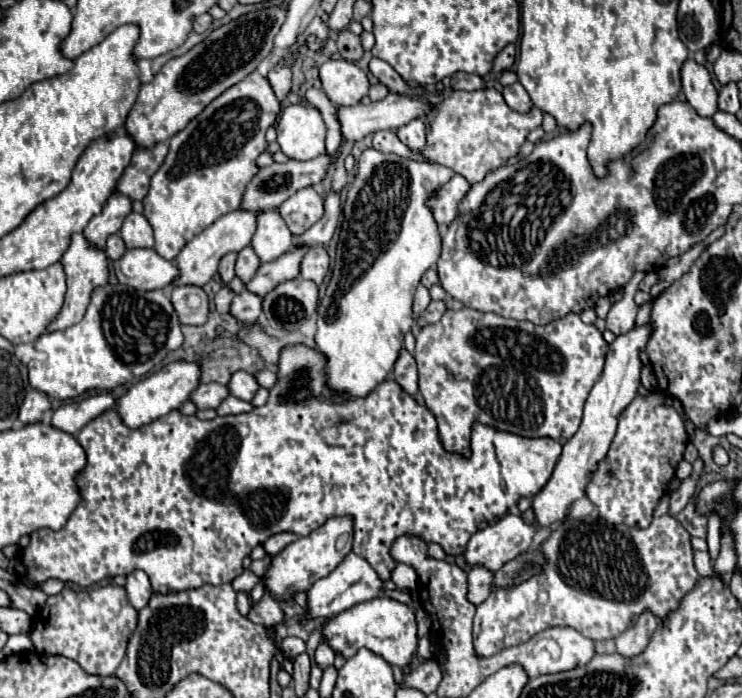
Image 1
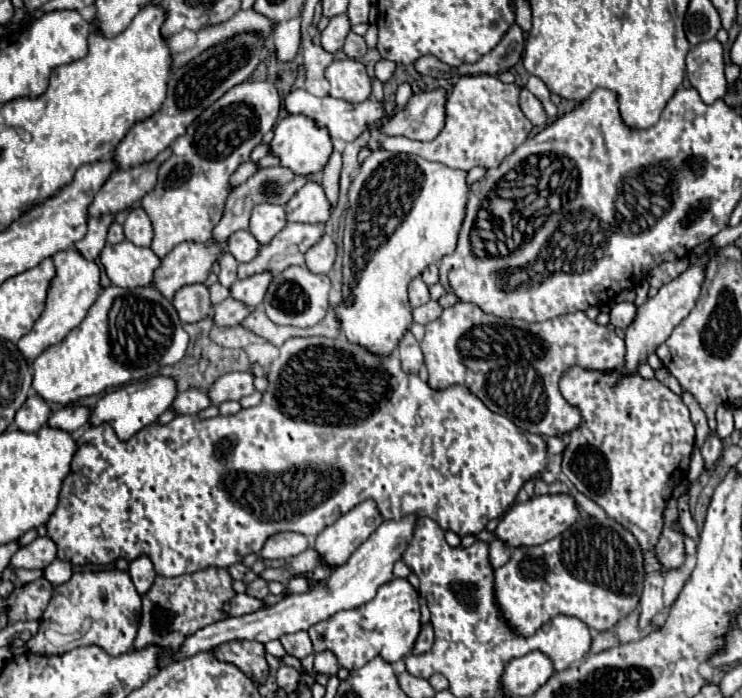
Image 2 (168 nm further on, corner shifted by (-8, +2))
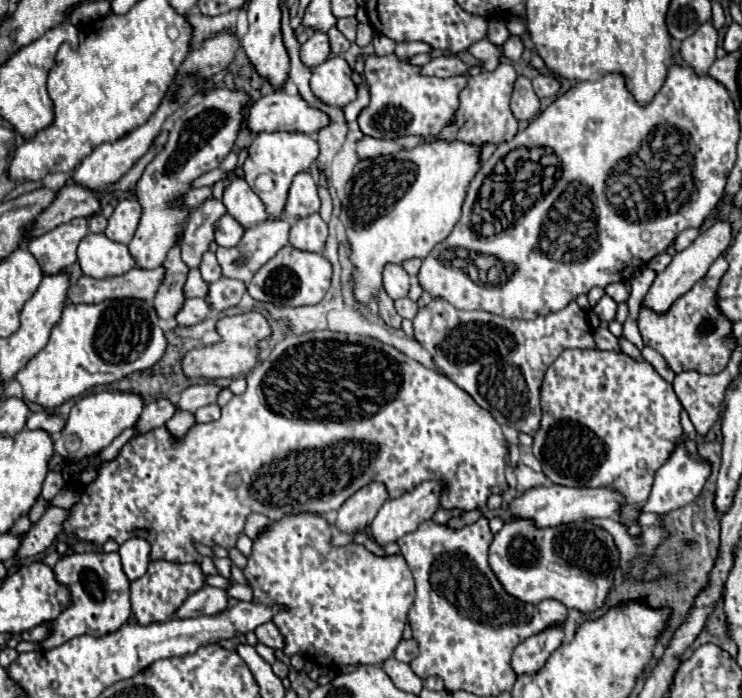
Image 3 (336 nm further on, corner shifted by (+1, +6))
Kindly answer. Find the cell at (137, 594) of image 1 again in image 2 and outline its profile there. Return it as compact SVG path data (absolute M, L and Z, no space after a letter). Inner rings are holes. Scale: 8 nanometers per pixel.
M147 556L133 560L129 564L129 574L131 574L131 580L133 580L133 584L141 596L151 590L151 584L155 582L155 576L157 576L157 572L155 572L155 568Z

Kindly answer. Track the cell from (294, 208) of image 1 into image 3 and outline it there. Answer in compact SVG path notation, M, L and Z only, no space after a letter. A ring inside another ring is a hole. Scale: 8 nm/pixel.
M300 172L294 176L288 202L284 208L286 216L306 218L320 210L320 198L316 192L316 182L308 172Z

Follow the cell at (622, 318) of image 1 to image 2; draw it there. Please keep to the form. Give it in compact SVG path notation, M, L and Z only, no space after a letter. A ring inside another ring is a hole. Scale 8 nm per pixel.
M619 302L611 308L611 324L615 328L627 328L637 316L637 306L633 302Z

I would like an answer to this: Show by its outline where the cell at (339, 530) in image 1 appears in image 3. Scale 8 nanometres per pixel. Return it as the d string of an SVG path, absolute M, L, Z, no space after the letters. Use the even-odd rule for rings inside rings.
M368 484L366 488L360 488L354 496L342 504L342 508L334 516L334 526L342 532L354 532L370 524L374 516L378 514L378 508L388 500L388 492L384 484Z

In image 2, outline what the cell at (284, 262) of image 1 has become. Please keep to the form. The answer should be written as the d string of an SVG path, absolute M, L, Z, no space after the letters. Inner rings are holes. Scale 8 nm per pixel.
M259 272L259 276L251 276L247 280L237 280L231 286L231 296L245 302L251 308L255 308L263 302L263 296L267 294L271 280L273 280L273 272Z

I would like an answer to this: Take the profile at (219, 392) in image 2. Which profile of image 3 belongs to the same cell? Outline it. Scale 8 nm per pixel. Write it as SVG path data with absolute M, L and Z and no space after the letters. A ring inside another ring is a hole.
M194 384L190 388L186 388L180 398L176 400L176 408L182 412L196 412L202 406L214 404L216 396L218 396L218 386L214 384Z

